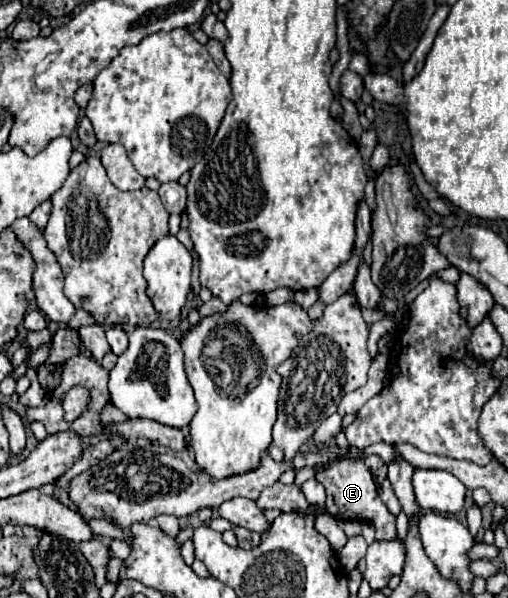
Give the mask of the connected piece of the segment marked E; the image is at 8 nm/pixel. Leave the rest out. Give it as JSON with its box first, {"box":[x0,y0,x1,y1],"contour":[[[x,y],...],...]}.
{"box":[315,461,395,539],"contour":[[[337,461],[321,471],[317,471],[315,479],[325,485],[327,503],[325,509],[335,519],[341,521],[371,521],[375,525],[375,539],[395,539],[395,517],[387,511],[385,503],[377,495],[377,483],[373,481],[371,471],[363,465],[363,461]]]}

